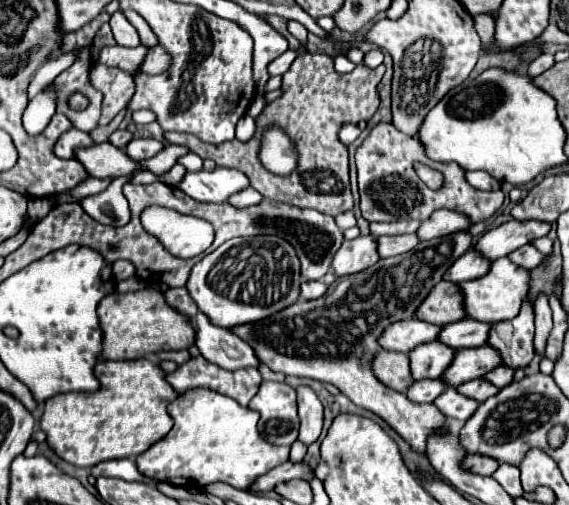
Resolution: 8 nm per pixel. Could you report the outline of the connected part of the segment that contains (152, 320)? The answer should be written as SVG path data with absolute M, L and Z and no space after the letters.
M148 287L134 293L112 293L98 303L102 329L100 359L142 359L158 351L188 349L194 343L194 325L166 305L164 295Z

